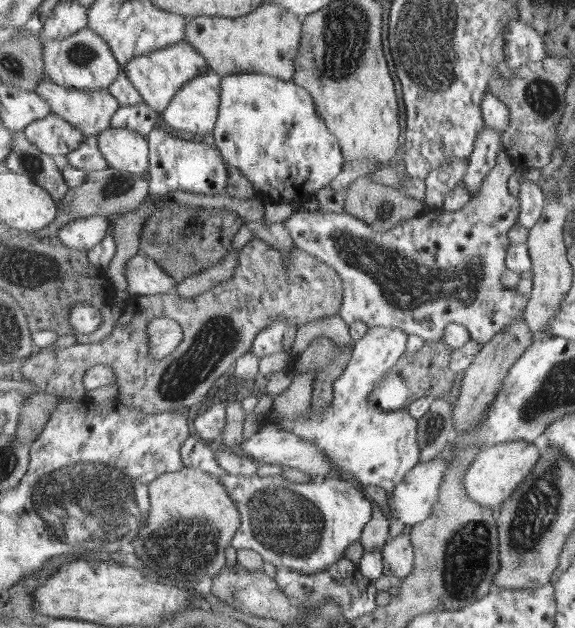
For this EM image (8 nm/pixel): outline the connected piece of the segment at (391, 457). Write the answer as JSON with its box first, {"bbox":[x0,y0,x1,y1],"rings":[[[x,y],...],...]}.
{"bbox":[266,328,421,498],"rings":[[[369,328],[359,341],[355,342],[352,359],[332,382],[332,400],[323,410],[309,407],[296,419],[281,418],[276,411],[266,411],[268,425],[291,432],[316,444],[326,452],[330,462],[342,470],[342,477],[351,478],[361,487],[374,486],[387,492],[387,498],[394,495],[398,485],[421,461],[421,446],[418,440],[419,421],[410,415],[409,408],[385,410],[370,407],[368,395],[376,383],[406,354],[406,335],[394,328]]]}

